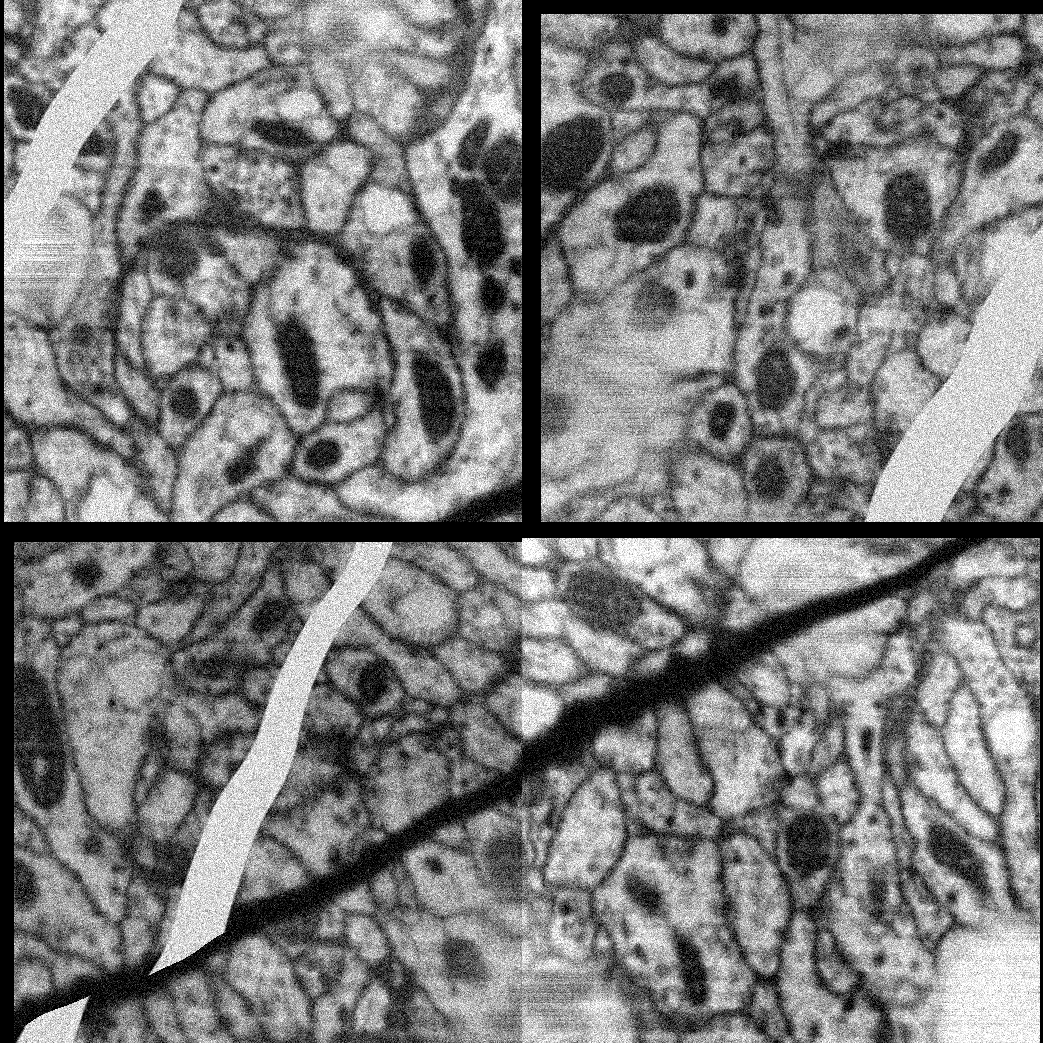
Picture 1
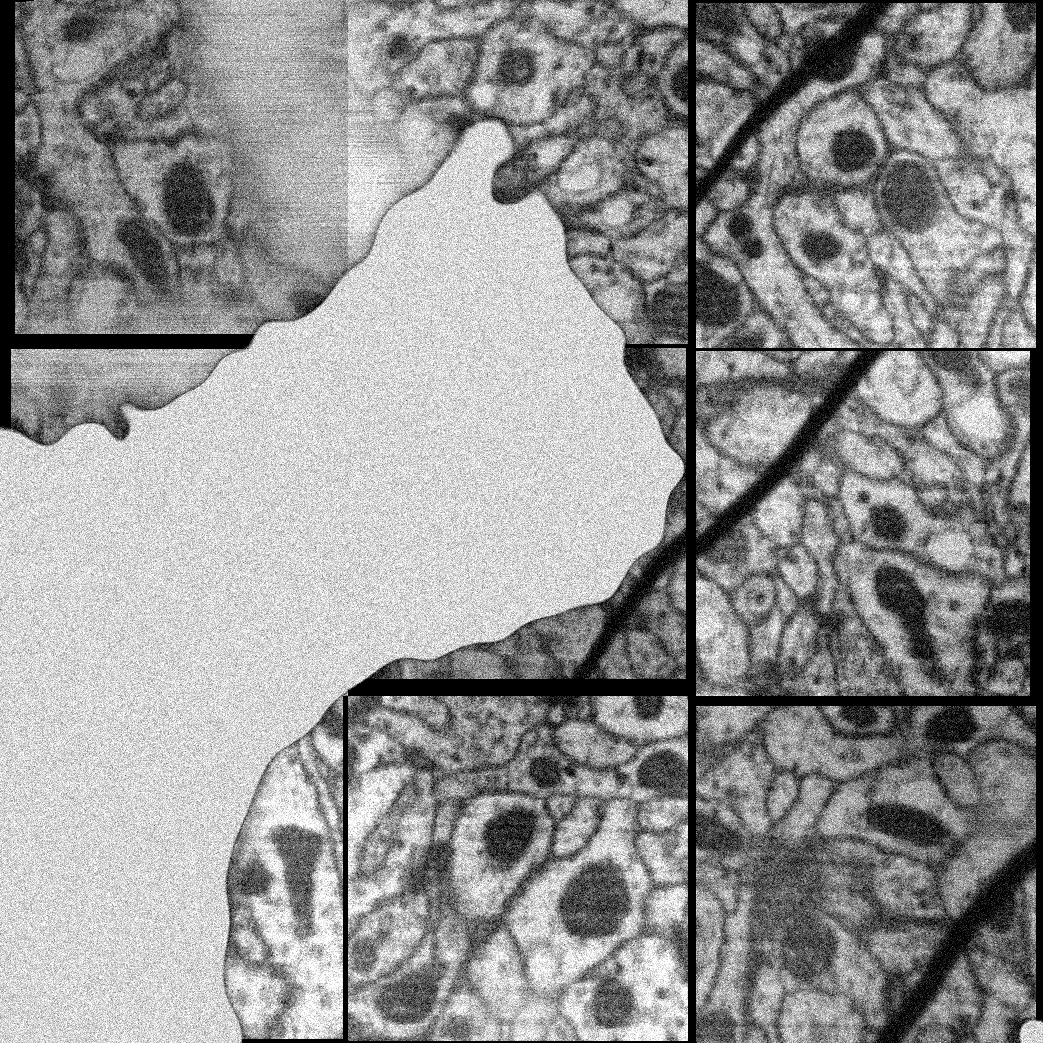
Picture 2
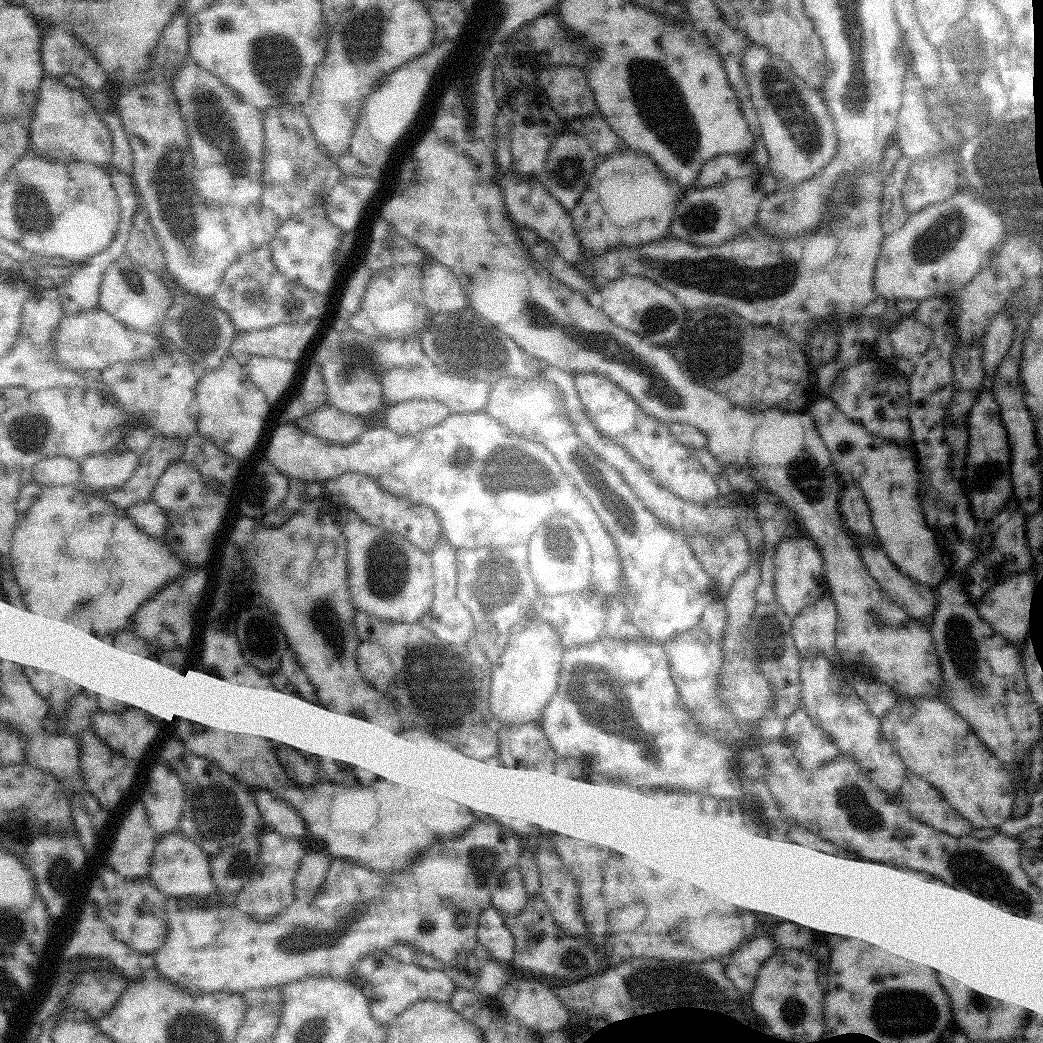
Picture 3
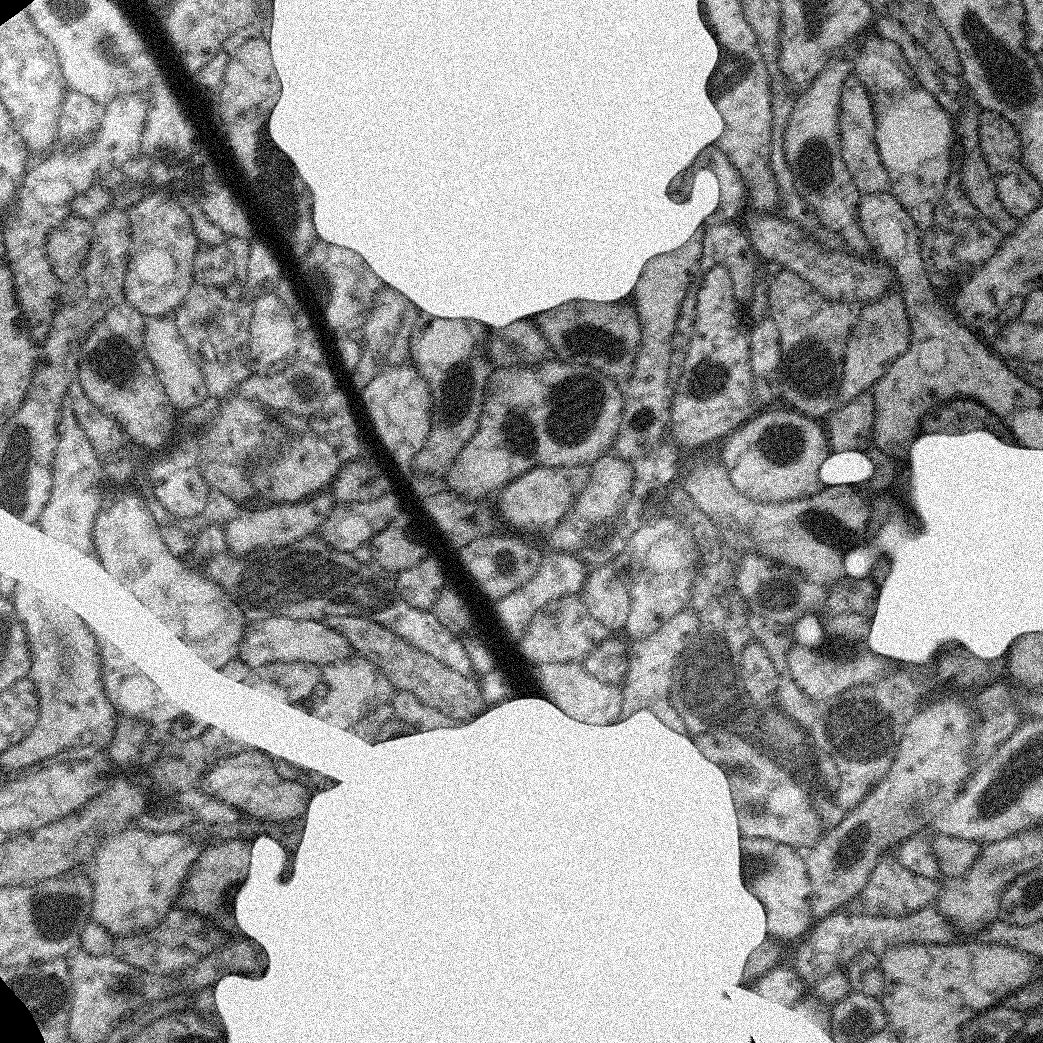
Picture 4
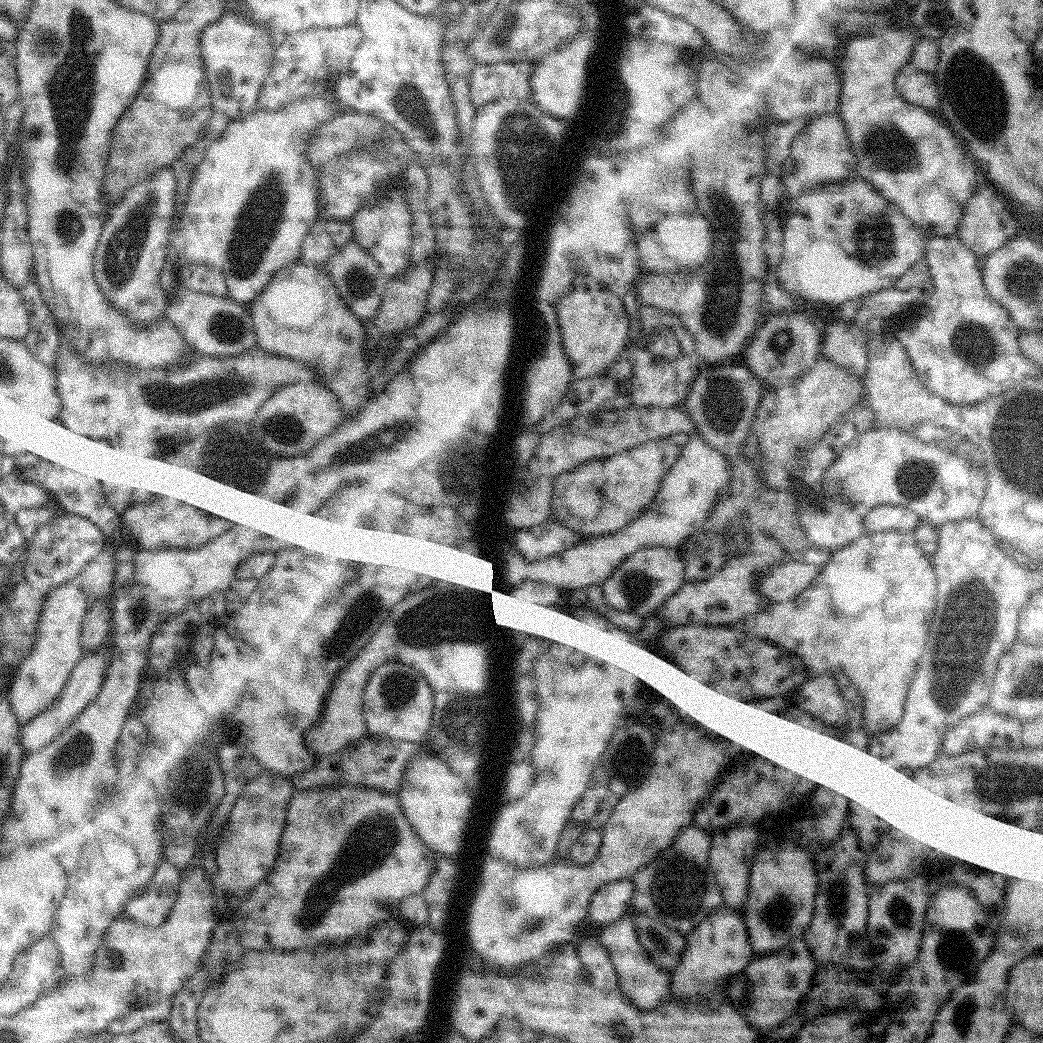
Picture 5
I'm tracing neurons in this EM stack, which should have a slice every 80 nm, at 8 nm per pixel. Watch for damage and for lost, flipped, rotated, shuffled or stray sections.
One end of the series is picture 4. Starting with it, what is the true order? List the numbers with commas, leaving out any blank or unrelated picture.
4, 2, 1, 5, 3

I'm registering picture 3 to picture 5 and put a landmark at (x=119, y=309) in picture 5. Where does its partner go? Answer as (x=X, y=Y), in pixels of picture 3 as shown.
(x=813, y=185)

